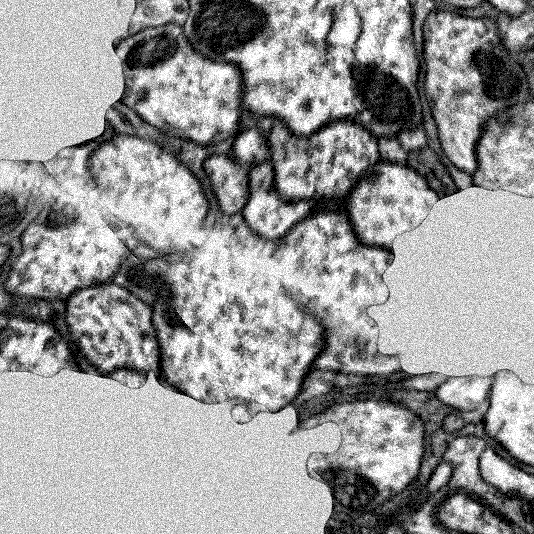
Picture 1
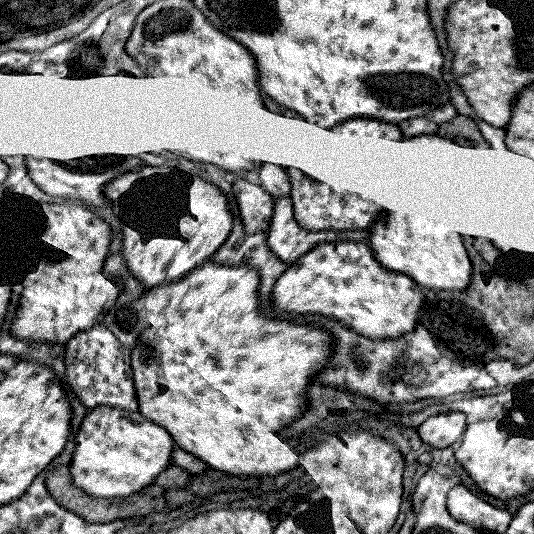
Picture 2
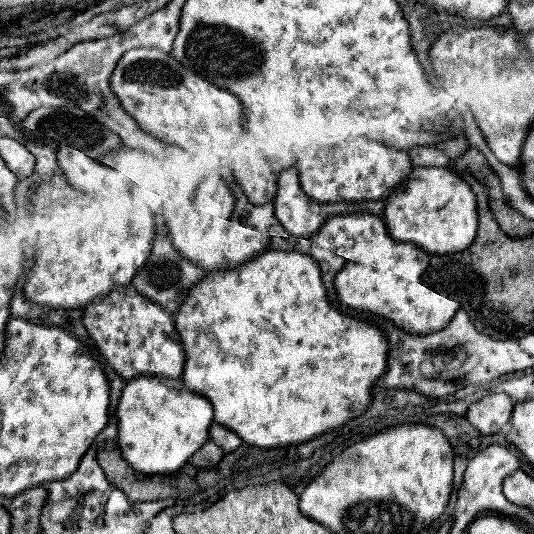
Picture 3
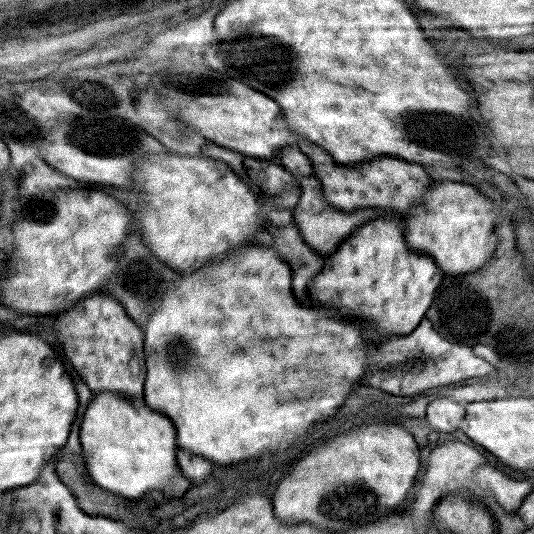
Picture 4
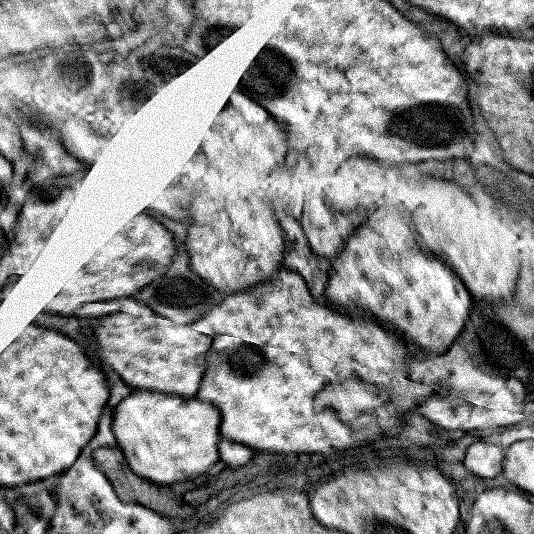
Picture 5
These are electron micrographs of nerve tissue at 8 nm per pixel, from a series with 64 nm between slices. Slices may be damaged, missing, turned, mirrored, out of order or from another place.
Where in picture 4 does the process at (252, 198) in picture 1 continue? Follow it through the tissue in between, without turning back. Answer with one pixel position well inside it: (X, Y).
(324, 231)

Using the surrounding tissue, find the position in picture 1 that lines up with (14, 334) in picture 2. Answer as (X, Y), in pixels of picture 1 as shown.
(12, 290)

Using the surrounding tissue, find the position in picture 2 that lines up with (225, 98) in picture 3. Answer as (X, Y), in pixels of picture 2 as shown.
(246, 55)

